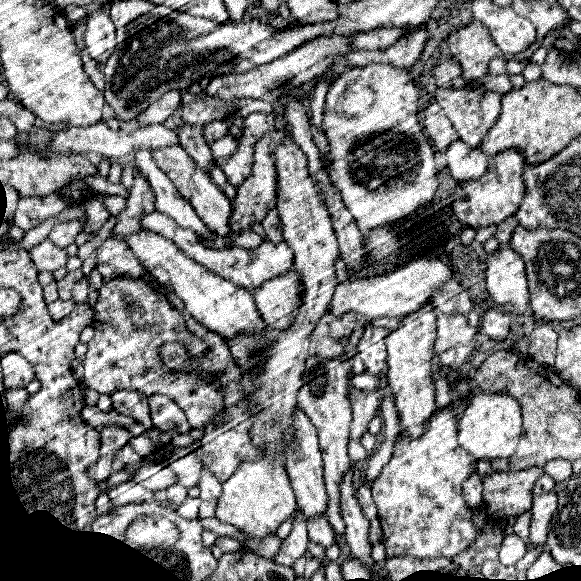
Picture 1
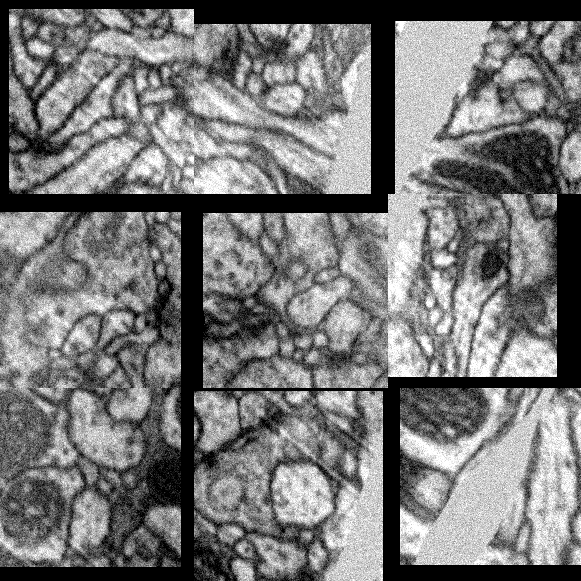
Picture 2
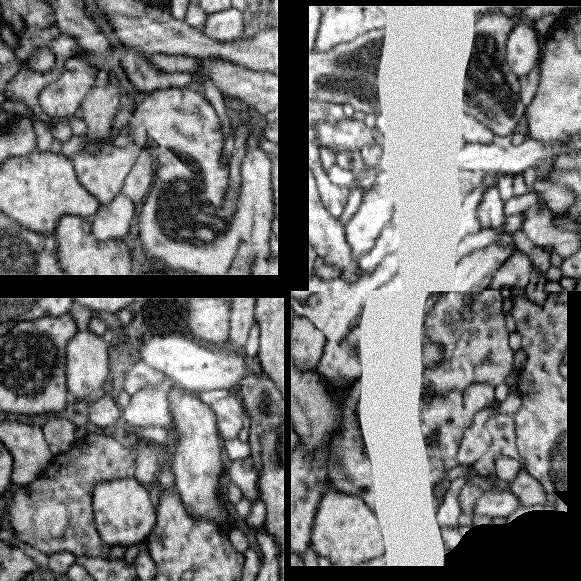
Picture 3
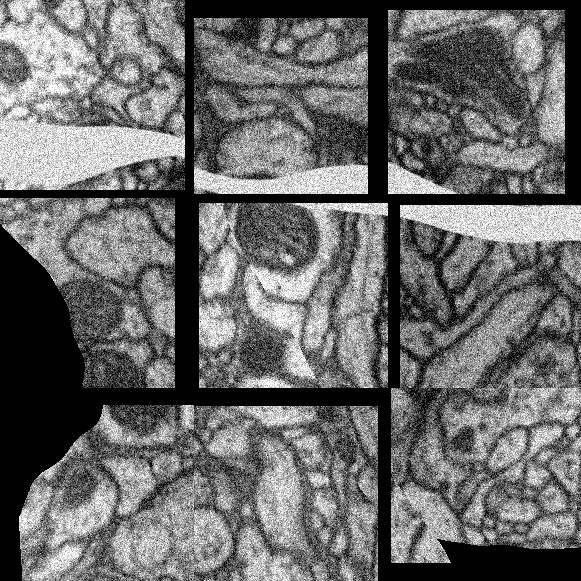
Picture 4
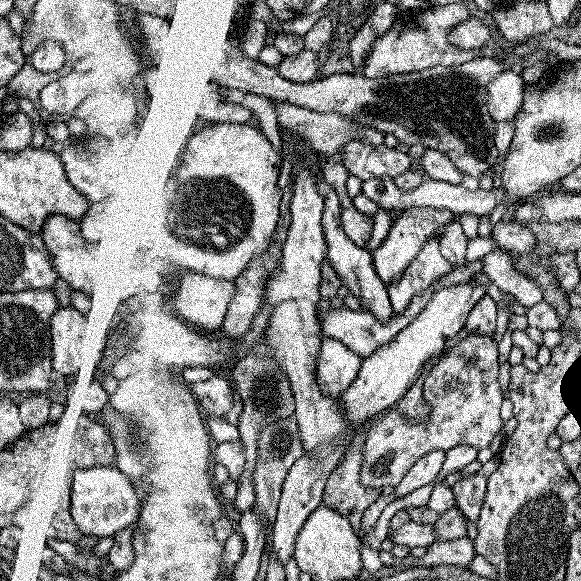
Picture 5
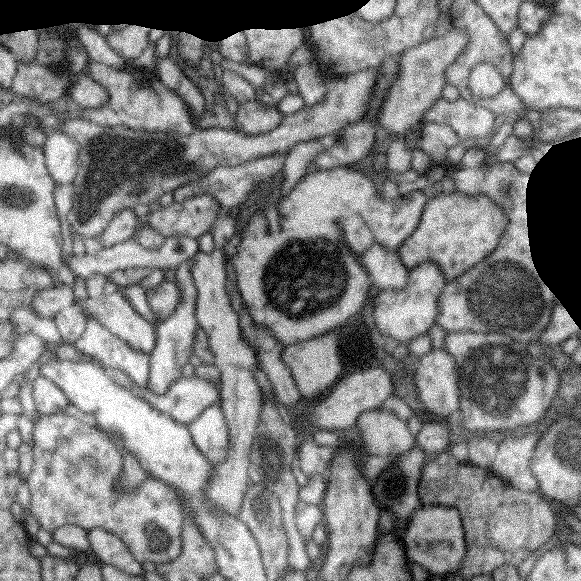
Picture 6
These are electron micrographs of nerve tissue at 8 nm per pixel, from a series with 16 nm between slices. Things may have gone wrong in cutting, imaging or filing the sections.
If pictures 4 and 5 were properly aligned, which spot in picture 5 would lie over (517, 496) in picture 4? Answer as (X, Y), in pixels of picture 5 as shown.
(419, 519)

